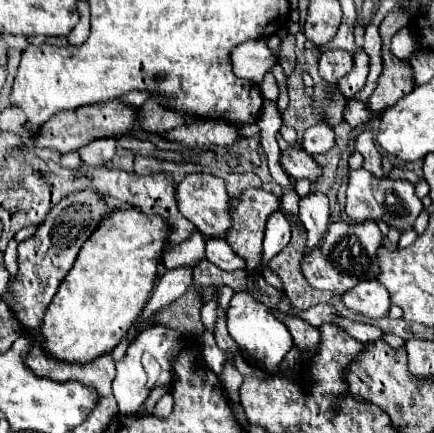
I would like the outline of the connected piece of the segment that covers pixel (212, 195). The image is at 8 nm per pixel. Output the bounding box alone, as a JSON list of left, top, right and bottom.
[176,173,232,239]

